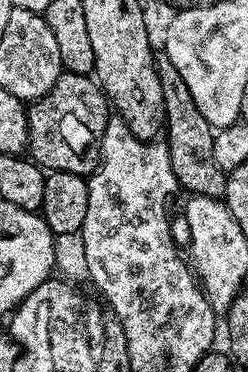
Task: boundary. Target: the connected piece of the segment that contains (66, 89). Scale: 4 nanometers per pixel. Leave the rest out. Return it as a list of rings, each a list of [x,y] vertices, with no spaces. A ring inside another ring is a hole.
[[[61,75],[53,89],[29,108],[28,118],[28,155],[39,167],[47,172],[67,171],[83,177],[93,175],[98,168],[104,129],[112,118],[112,108],[90,75]]]

